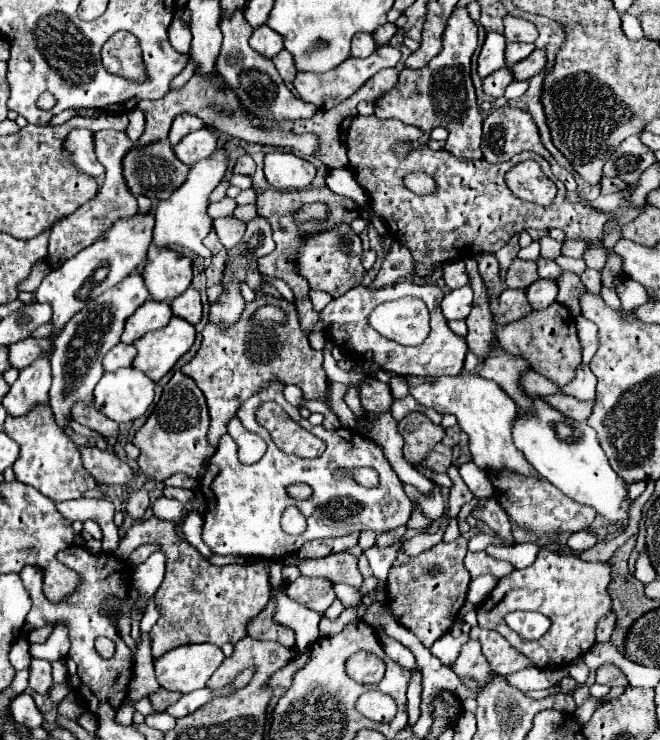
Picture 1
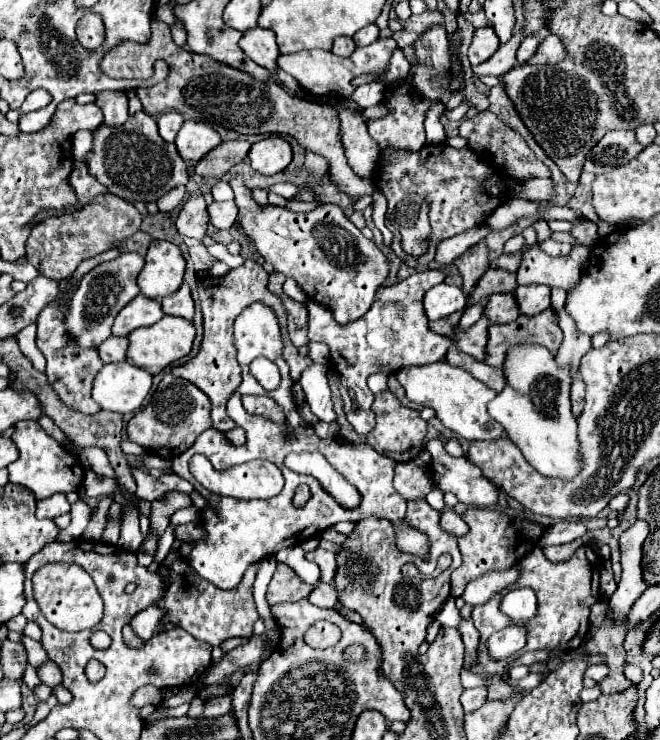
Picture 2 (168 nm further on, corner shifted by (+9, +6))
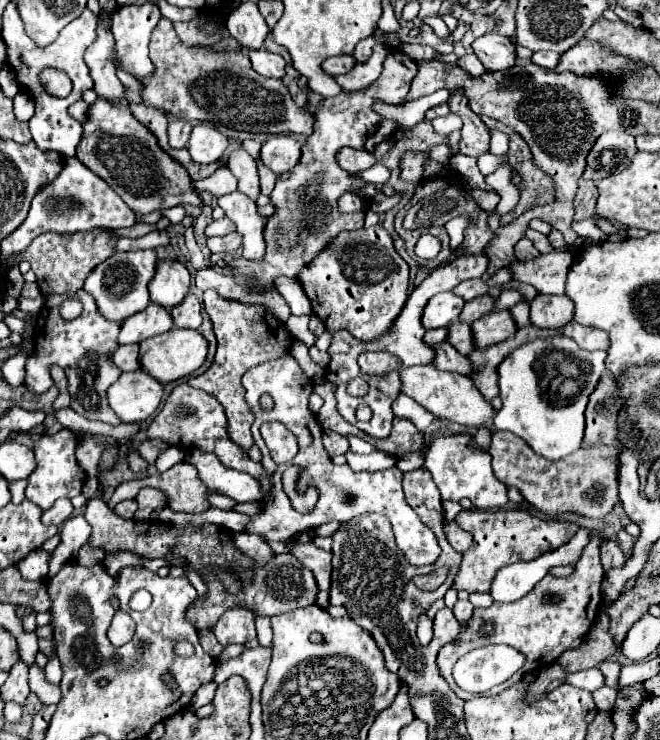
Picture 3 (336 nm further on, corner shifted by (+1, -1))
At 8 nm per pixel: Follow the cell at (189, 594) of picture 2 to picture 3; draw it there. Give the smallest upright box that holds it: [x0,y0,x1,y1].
[213,608,257,646]

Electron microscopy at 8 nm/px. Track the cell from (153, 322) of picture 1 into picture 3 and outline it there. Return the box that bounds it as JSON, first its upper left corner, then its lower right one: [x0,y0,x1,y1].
[119,302,173,344]

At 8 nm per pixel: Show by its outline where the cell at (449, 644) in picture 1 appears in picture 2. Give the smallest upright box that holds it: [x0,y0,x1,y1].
[437,597,461,629]

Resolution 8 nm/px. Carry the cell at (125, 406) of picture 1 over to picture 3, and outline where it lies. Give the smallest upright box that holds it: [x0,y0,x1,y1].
[107,370,163,422]

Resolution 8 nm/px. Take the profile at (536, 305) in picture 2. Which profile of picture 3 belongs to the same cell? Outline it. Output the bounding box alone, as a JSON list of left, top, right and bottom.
[531,294,575,328]

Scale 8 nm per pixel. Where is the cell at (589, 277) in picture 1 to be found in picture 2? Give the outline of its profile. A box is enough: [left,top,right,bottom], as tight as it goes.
[541,239,571,257]

